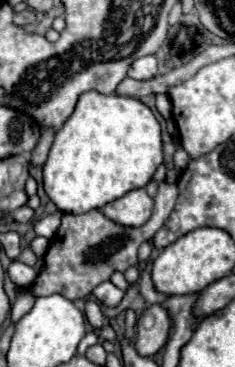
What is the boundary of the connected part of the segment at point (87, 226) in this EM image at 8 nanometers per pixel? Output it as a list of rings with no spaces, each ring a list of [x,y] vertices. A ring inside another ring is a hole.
[[[162,183],[158,187],[154,213],[148,219],[148,223],[144,223],[142,227],[122,227],[122,225],[114,223],[112,219],[108,219],[100,209],[88,211],[82,215],[64,213],[56,235],[50,239],[48,251],[44,255],[42,271],[38,273],[38,277],[34,279],[34,283],[30,287],[26,287],[26,289],[16,287],[18,295],[32,293],[34,297],[42,297],[42,295],[60,293],[70,301],[88,299],[92,295],[92,289],[96,285],[100,285],[102,281],[110,279],[110,275],[114,271],[124,273],[126,269],[138,265],[138,247],[144,241],[150,241],[156,235],[156,231],[160,229],[160,225],[164,225],[164,221],[170,217],[172,209],[176,205],[176,197],[178,197],[176,185]]]

